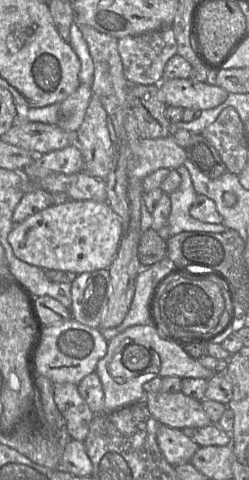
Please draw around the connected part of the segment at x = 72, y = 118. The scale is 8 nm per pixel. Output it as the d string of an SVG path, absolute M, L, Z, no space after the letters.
M80 84L74 93L60 103L56 125L64 131L77 132L84 120L92 94L91 86Z

